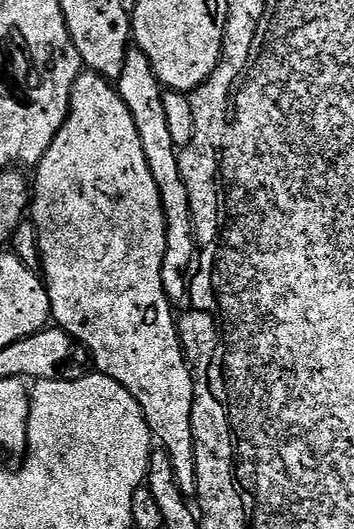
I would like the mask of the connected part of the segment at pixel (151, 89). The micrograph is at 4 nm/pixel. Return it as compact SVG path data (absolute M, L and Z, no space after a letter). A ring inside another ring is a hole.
M129 52L128 62L121 75L118 88L126 107L134 115L134 123L138 127L138 135L142 139L142 147L146 151L146 159L150 163L150 171L160 188L164 214L168 220L168 250L164 256L164 287L169 298L176 299L186 289L186 274L193 268L194 258L198 253L196 226L192 223L192 207L188 198L188 187L180 169L180 153L170 135L166 109L163 106L165 90L156 72L152 70L150 59L142 52Z

